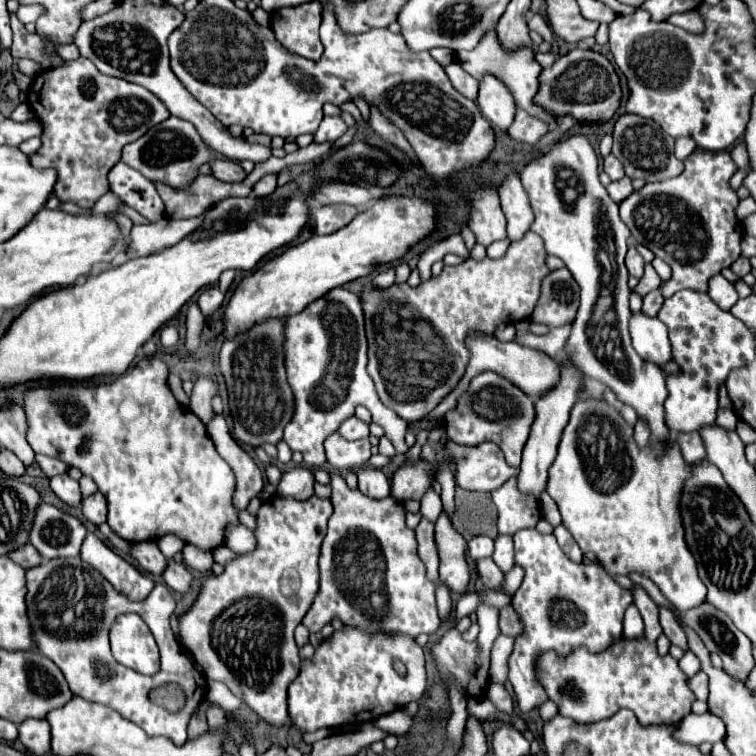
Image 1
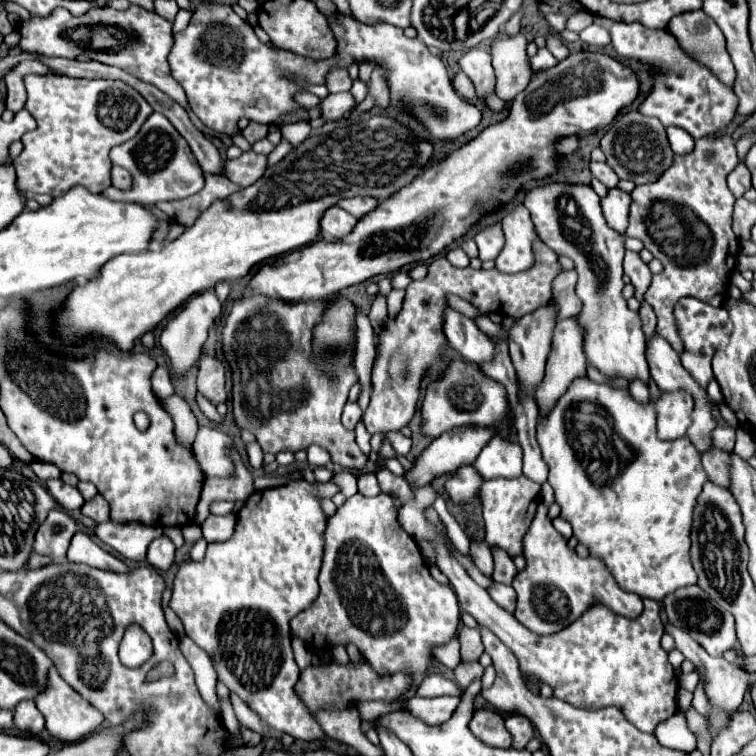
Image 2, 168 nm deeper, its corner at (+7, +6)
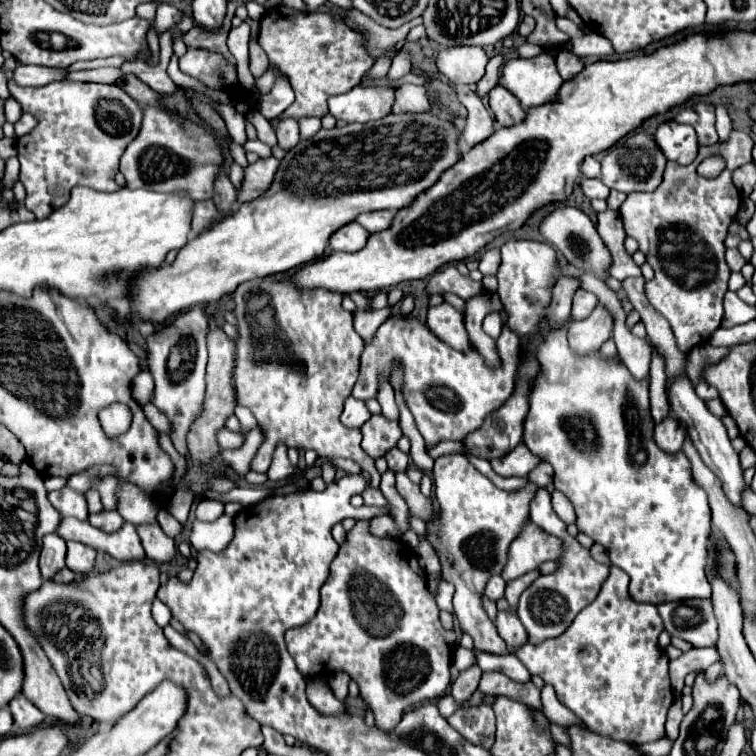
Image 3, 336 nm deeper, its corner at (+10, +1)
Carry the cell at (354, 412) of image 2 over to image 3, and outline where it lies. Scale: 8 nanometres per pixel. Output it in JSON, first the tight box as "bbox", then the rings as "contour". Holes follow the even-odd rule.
{"bbox":[341,397,371,429],"contour":[[[349,397],[349,399],[345,401],[345,409],[343,409],[343,413],[341,413],[341,423],[343,423],[345,427],[357,429],[357,427],[363,425],[365,419],[369,419],[369,417],[371,417],[371,413],[367,411],[367,407],[365,407],[363,401],[353,399],[353,397]]]}

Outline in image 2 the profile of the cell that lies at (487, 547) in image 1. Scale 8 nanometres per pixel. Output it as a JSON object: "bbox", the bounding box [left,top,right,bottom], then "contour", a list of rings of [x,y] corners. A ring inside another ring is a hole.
{"bbox":[470,542,494,578],"contour":[[[480,542],[480,544],[472,544],[472,546],[470,546],[470,550],[472,550],[474,564],[478,566],[478,570],[480,570],[484,576],[492,578],[494,560],[492,560],[492,552],[490,552],[488,544],[484,544],[484,542]]]}

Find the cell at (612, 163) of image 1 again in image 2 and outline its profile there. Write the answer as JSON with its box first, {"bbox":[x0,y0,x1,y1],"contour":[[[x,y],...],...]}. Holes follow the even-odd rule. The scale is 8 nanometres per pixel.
{"bbox":[590,162,618,188],"contour":[[[592,162],[590,164],[590,172],[596,180],[600,180],[606,188],[614,188],[618,184],[618,176],[616,172],[606,164],[606,162]]]}

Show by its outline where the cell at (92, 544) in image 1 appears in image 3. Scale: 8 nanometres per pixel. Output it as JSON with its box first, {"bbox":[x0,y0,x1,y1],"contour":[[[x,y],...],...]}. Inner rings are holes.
{"bbox":[67,541,97,573],"contour":[[[77,541],[67,543],[67,567],[75,573],[89,573],[95,569],[97,553],[93,547],[87,547]]]}

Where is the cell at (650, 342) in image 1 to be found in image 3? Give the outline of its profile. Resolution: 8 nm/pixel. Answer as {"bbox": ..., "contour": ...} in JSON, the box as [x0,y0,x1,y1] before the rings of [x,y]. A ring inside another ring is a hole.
{"bbox":[667,375,745,505],"contour":[[[685,375],[675,377],[675,381],[667,389],[667,397],[669,397],[671,411],[687,425],[687,431],[689,431],[687,435],[689,435],[693,447],[699,451],[703,463],[721,479],[721,483],[725,487],[725,495],[729,497],[729,501],[733,501],[733,505],[741,505],[741,491],[745,489],[743,469],[739,465],[737,451],[731,447],[731,441],[727,437],[727,429],[725,429],[723,421],[707,409],[707,403],[701,397],[697,397],[691,381]]]}

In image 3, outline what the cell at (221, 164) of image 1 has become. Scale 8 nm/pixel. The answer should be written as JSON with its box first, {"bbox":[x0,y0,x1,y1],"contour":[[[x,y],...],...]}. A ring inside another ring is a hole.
{"bbox":[237,157,279,201],"contour":[[[267,157],[267,159],[257,159],[255,163],[245,167],[245,177],[241,181],[241,187],[237,191],[237,201],[253,201],[257,199],[263,189],[269,187],[269,181],[273,181],[273,173],[279,167],[279,159]]]}

